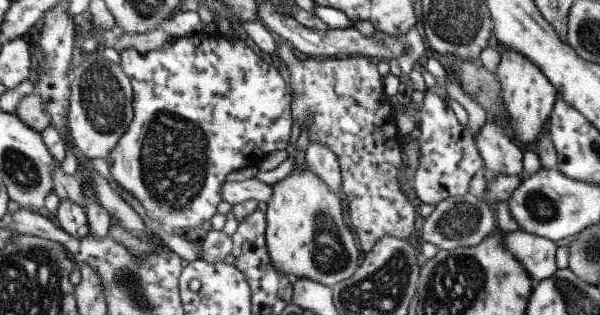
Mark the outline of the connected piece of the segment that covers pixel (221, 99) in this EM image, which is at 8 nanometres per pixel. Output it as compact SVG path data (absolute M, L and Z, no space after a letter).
M202 32L201 34L195 34L190 37L170 37L162 49L158 51L140 53L136 49L129 48L120 53L120 59L120 64L126 75L131 79L131 84L134 88L133 104L135 118L129 125L129 130L122 136L121 141L118 142L112 155L106 160L114 182L120 188L135 196L145 209L145 214L149 218L159 221L162 226L168 225L173 230L179 230L180 227L183 229L200 227L202 223L210 221L216 215L218 205L224 199L223 187L226 183L226 177L230 173L234 173L234 171L242 169L242 167L258 168L269 153L284 150L290 145L294 119L292 108L293 94L289 92L288 85L286 85L288 75L284 73L279 65L271 65L266 56L258 57L256 51L246 41L240 41L239 38L237 40L225 40L220 36L216 38Z

